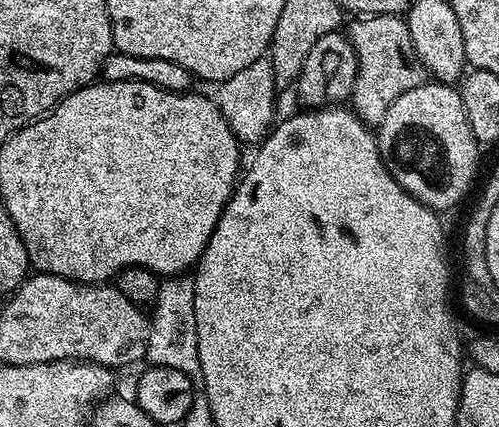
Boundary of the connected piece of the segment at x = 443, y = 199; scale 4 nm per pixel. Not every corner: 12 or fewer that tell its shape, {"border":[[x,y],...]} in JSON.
{"border":[[424,81],[377,124],[397,185],[436,213],[475,179],[463,96]]}

